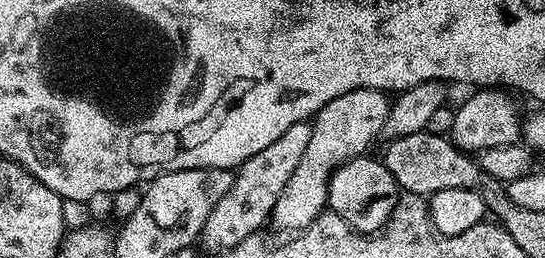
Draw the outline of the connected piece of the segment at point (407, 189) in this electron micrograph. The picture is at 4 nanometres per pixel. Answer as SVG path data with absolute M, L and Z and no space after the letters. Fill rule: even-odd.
M428 131L411 133L410 136L391 139L382 153L384 166L395 178L401 191L407 194L429 198L434 192L449 188L472 188L479 191L483 198L485 211L496 218L496 206L500 202L511 204L505 183L490 176L476 161L465 151L453 145L451 139L445 135L434 134ZM472 158L472 159L471 159Z

